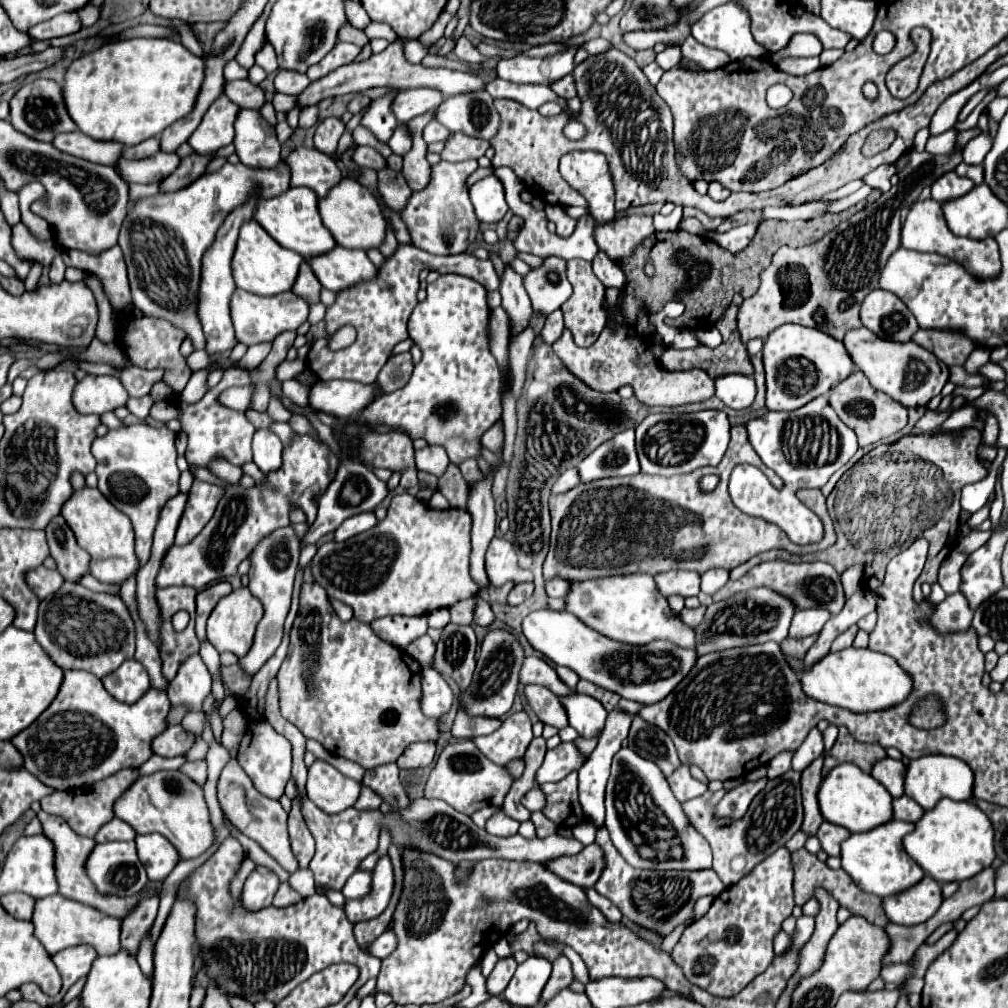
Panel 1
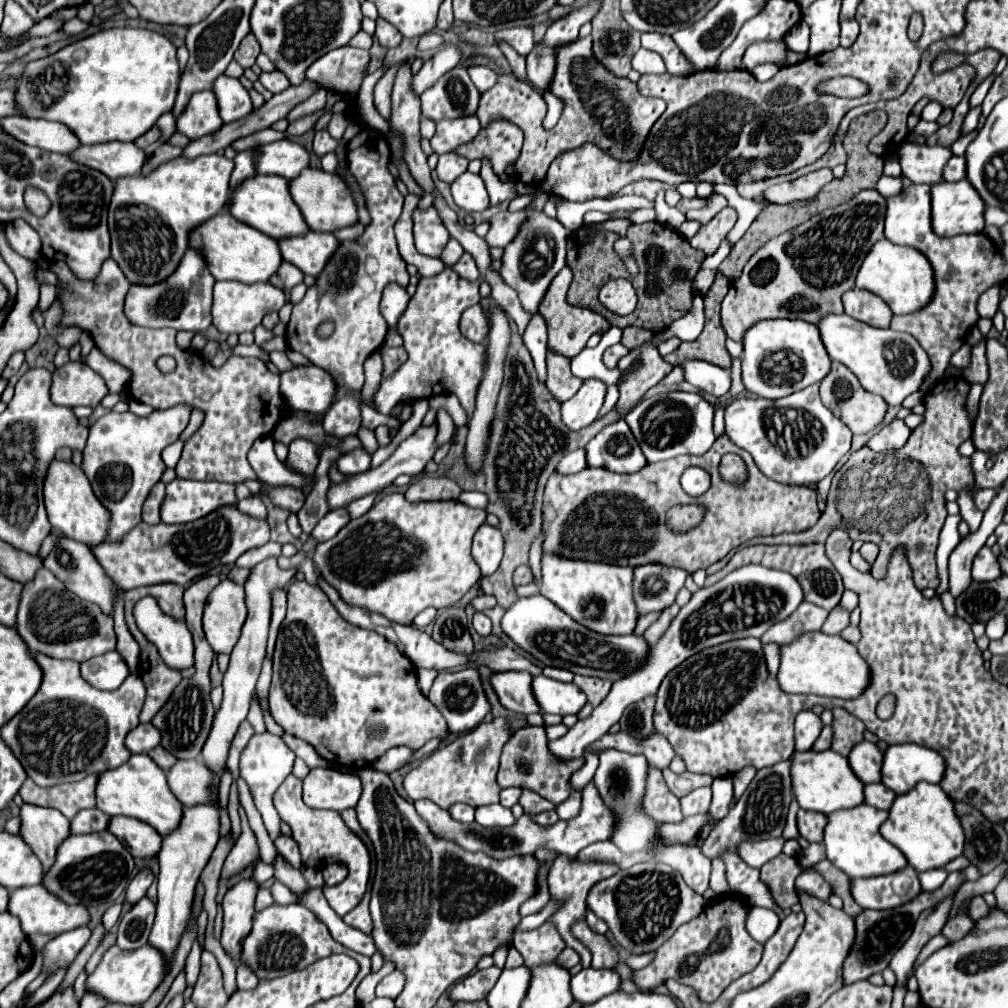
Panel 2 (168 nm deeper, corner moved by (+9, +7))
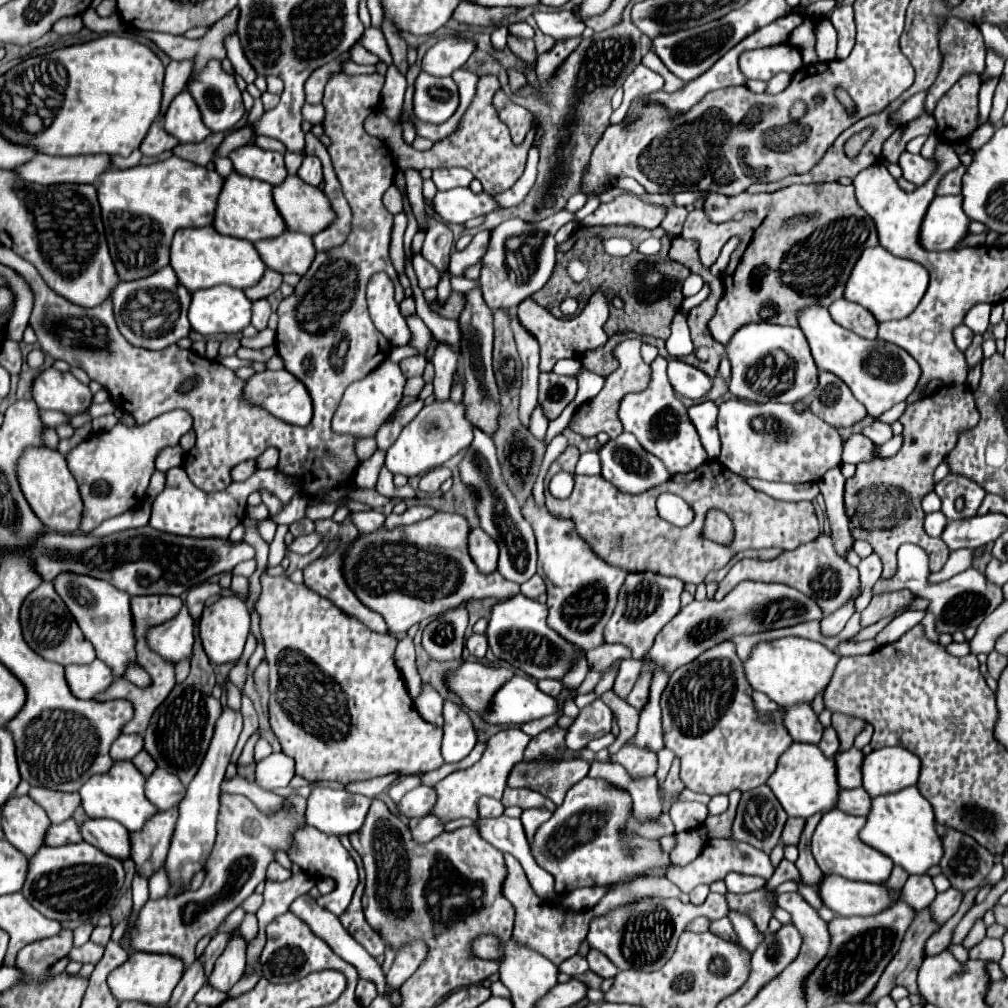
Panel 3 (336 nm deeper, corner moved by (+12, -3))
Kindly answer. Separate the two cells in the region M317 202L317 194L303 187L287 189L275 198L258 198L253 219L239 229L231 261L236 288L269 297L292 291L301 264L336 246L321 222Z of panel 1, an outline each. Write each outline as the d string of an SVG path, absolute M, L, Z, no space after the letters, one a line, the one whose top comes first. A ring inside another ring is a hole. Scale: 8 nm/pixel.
M290 188L275 198L259 197L253 220L258 221L277 243L299 253L305 261L328 253L336 246L335 238L330 235L321 222L317 202L317 194L312 189Z
M251 219L243 223L231 261L232 277L235 286L254 295L269 296L292 291L297 279L299 267L304 263L303 257L291 249L277 243L258 221Z

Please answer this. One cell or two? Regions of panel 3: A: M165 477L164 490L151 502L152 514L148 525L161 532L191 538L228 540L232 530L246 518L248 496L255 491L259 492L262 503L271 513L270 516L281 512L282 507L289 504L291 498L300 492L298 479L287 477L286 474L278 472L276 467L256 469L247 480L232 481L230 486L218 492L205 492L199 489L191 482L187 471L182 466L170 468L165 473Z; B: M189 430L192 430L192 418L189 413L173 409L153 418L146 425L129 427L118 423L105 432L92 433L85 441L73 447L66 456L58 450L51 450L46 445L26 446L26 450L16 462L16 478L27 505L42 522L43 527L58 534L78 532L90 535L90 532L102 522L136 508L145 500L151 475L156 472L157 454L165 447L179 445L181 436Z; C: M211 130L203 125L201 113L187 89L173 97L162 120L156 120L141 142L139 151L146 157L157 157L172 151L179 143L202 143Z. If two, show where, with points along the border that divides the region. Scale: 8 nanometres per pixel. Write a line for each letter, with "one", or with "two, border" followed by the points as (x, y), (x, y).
A: two, border (257, 490), (264, 488), (270, 491), (283, 505)
B: two, border (66, 456), (69, 473), (76, 482), (82, 500), (77, 531)
C: two, border (161, 120), (161, 126), (179, 142)

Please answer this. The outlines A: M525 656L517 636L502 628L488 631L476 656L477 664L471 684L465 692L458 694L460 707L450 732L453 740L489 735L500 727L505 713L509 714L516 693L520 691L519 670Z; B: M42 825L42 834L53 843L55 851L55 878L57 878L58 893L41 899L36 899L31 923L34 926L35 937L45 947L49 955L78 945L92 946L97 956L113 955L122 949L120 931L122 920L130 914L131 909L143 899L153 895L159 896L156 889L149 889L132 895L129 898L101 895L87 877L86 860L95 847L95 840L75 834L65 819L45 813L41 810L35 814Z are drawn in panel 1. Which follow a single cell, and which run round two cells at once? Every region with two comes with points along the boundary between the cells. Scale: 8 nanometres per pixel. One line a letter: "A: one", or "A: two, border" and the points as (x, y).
A: two, border (459, 707), (471, 716), (484, 715), (501, 720)
B: two, border (58, 892), (80, 902), (89, 903), (121, 920)

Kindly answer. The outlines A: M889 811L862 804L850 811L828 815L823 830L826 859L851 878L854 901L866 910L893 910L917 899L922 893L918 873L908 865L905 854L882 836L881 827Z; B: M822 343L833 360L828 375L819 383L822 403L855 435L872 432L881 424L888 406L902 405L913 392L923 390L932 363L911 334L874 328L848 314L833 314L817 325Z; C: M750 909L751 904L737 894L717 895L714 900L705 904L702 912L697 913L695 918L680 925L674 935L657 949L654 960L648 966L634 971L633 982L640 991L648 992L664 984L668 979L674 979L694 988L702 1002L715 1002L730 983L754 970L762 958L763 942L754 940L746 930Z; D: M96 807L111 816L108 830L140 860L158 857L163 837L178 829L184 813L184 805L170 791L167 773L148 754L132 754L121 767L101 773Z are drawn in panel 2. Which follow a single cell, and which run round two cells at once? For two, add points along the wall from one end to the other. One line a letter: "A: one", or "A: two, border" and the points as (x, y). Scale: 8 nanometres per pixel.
A: two, border (909, 865), (891, 873), (851, 880)
B: two, border (833, 361), (843, 363), (864, 388), (877, 393), (888, 405)
C: one
D: two, border (111, 817), (113, 815), (123, 815), (140, 819), (145, 821), (159, 835), (163, 836)

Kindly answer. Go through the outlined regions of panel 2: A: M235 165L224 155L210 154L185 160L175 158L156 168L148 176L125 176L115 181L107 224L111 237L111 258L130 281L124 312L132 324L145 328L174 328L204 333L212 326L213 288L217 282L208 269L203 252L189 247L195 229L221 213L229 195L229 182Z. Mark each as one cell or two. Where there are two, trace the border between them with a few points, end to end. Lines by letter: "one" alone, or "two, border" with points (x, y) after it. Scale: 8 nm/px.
A: two, border (188, 246), (176, 270), (168, 278), (152, 286), (131, 284)

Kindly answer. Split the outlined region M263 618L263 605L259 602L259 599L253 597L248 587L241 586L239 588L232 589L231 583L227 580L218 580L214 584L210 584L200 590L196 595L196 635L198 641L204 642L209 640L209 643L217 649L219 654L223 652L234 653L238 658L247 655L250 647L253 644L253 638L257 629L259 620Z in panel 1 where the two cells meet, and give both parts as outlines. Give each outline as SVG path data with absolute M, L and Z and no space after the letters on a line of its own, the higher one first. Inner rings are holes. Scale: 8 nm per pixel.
M218 580L200 590L196 595L196 635L198 641L206 640L206 621L213 609L229 593L232 593L232 585L227 580Z
M241 586L232 590L232 593L219 600L211 615L206 621L206 640L217 649L219 654L223 652L234 653L238 658L247 655L253 644L253 638L259 620L263 618L263 605L259 599L253 597L248 587Z

